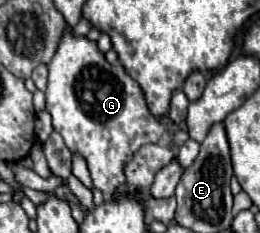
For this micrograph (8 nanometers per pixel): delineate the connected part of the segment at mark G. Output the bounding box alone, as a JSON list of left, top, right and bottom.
[45,30,169,198]

